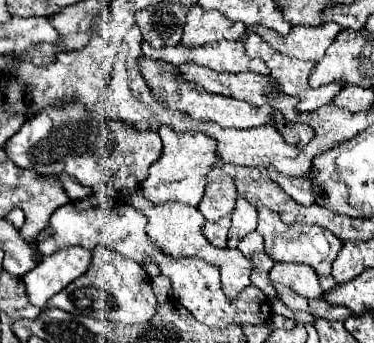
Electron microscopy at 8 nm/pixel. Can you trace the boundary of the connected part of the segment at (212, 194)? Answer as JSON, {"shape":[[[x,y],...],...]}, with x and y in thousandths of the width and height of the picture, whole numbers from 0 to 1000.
{"shape":[[[575,484],[553,507],[553,548],[548,571],[537,577],[527,612],[564,647],[580,647],[596,630],[612,630],[628,606],[634,560],[628,531],[586,490]]]}

